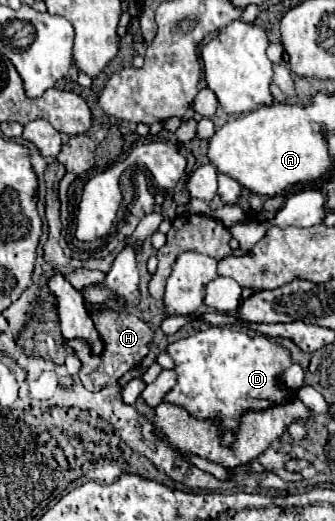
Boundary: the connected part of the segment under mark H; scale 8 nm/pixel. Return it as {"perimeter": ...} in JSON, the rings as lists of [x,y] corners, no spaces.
{"perimeter":[[[109,307],[93,311],[91,319],[95,323],[95,329],[99,331],[101,341],[103,341],[103,353],[93,355],[91,345],[85,339],[73,339],[69,343],[65,341],[65,345],[71,347],[77,353],[77,357],[81,359],[79,377],[81,377],[85,389],[99,391],[99,389],[115,383],[119,377],[123,377],[129,369],[133,369],[149,353],[149,345],[153,343],[153,331],[139,317],[131,317],[131,313],[115,311]]]}

